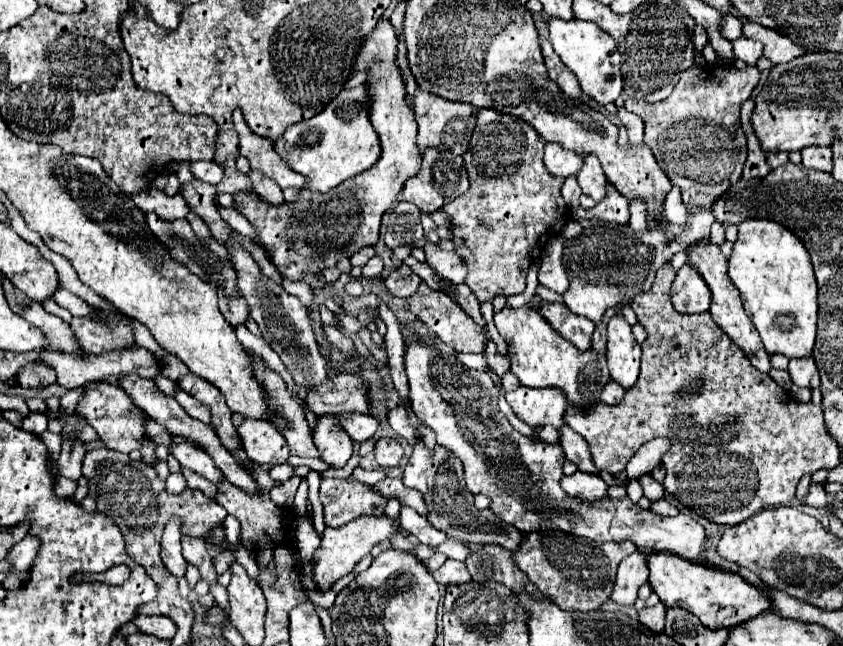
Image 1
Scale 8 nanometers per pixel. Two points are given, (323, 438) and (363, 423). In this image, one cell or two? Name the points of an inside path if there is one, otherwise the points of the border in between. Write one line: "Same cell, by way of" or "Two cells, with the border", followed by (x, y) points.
Two cells, with the border (336, 415), (344, 432), (353, 441)

